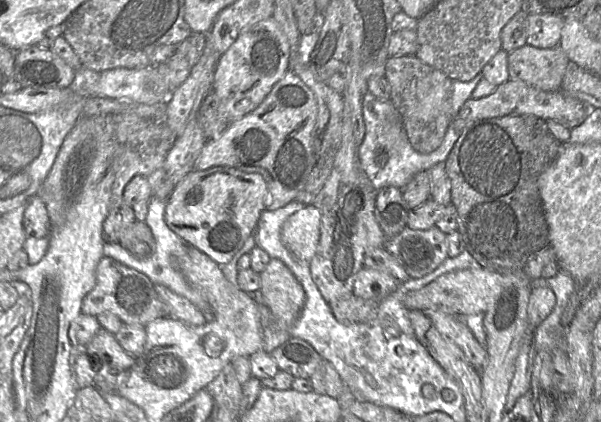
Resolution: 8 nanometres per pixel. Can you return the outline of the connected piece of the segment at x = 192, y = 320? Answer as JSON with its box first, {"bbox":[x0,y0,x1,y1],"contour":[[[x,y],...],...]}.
{"bbox":[154,284,207,326],"contour":[[[161,284],[154,285],[154,288],[166,306],[167,316],[193,326],[200,326],[207,322],[203,313],[185,297]]]}

